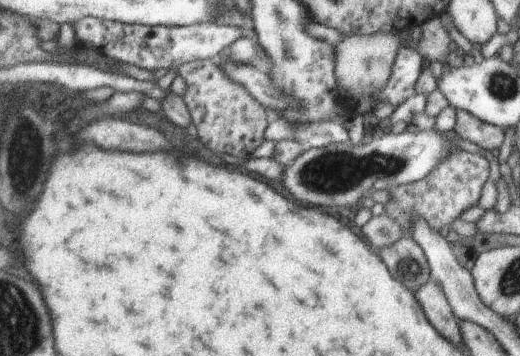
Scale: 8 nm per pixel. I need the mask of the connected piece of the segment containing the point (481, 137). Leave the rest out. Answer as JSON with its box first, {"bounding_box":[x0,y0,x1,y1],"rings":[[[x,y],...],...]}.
{"bounding_box":[454,109,503,151],"rings":[[[461,109],[455,110],[454,133],[461,139],[477,144],[485,151],[498,149],[503,141],[503,130],[500,127],[483,123],[470,113]]]}

